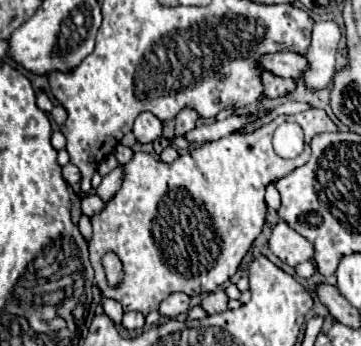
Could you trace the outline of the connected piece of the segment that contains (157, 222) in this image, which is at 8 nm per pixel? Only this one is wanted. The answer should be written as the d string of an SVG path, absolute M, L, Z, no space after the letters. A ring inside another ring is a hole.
M307 109L297 115L281 115L269 125L249 133L237 135L231 133L223 139L203 143L197 149L191 149L187 155L179 157L175 163L167 165L163 161L153 159L147 153L135 153L133 159L125 165L125 181L119 193L105 205L105 209L91 217L93 239L89 243L91 265L95 269L95 281L105 297L111 297L123 305L123 311L139 311L147 315L149 311L159 309L159 303L171 293L187 293L201 295L211 293L219 285L223 285L229 275L233 275L249 251L253 239L261 233L265 225L267 203L263 199L265 185L269 181L277 181L283 175L291 173L295 167L305 165L309 161L309 141L313 135L323 131L337 131L333 121L327 117L323 109ZM283 121L295 121L303 127L305 133L305 153L295 159L279 157L271 147L273 131ZM113 251L123 263L123 279L117 287L111 287L105 279L105 271L101 259L105 253Z

